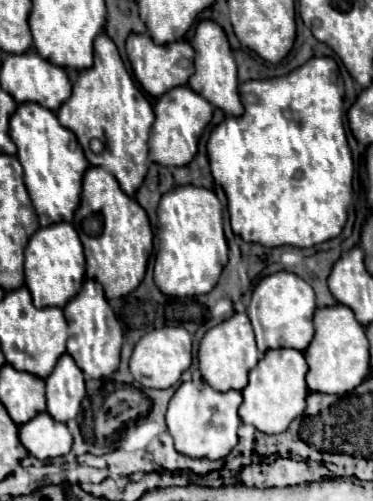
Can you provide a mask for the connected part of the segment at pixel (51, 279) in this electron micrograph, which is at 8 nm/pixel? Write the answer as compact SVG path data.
M57 223L41 227L25 247L25 285L31 291L35 307L65 307L71 297L79 293L79 287L85 279L85 255L79 243L79 235L71 223Z

